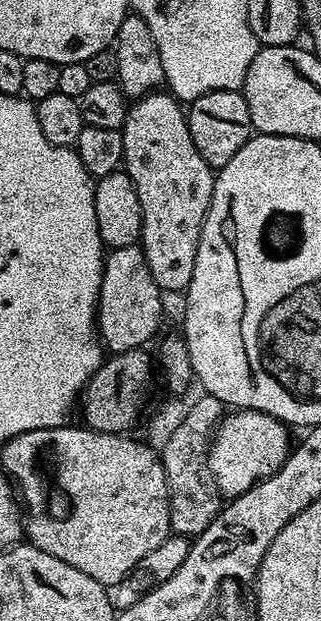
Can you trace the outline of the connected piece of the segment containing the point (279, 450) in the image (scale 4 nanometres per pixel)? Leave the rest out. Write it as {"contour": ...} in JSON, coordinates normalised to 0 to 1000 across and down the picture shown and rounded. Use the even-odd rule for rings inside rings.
{"contour":[[[754,657],[692,668],[645,736],[645,758],[664,784],[692,800],[723,802],[782,789],[782,783],[819,770],[854,767],[900,736],[900,694],[907,689],[891,678],[863,676],[822,663]]]}

